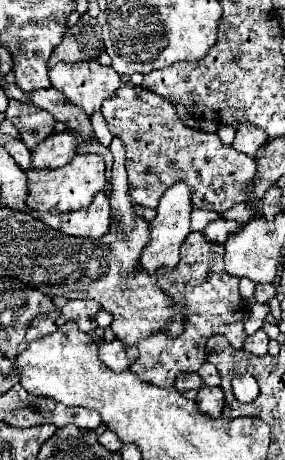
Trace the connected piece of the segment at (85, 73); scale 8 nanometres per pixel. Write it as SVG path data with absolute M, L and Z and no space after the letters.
M85 60L85 62L73 62L73 64L57 64L49 70L49 78L53 88L63 92L73 104L81 106L87 114L93 114L101 108L101 102L105 98L115 96L115 92L121 88L121 78L111 66L101 66L97 60Z

